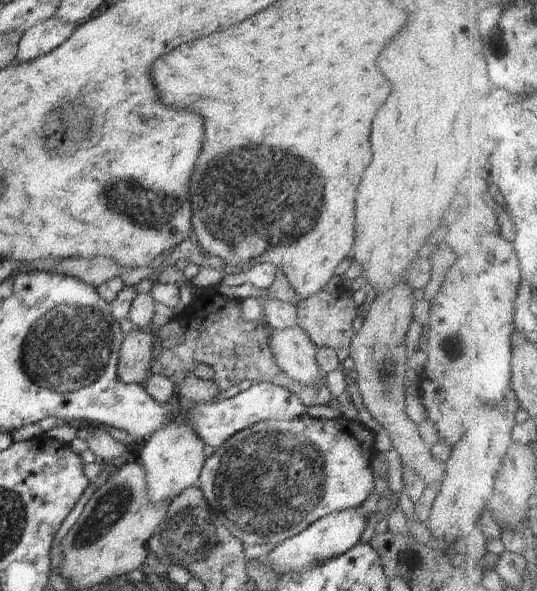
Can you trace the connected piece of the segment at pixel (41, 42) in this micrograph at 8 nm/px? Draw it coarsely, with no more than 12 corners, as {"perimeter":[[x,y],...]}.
{"perimeter":[[55,16],[20,36],[16,62],[49,54],[73,34],[75,24]]}

